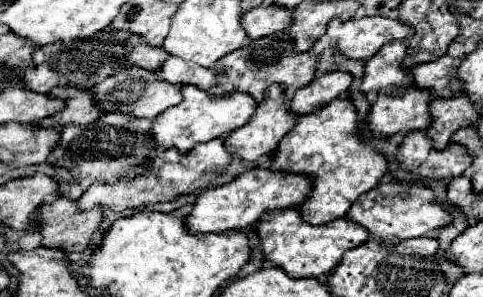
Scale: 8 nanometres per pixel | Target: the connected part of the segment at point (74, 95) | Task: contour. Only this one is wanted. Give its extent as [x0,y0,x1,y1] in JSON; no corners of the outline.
[37,88,99,128]

